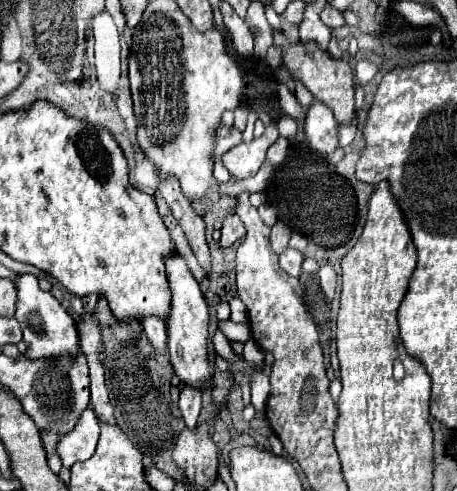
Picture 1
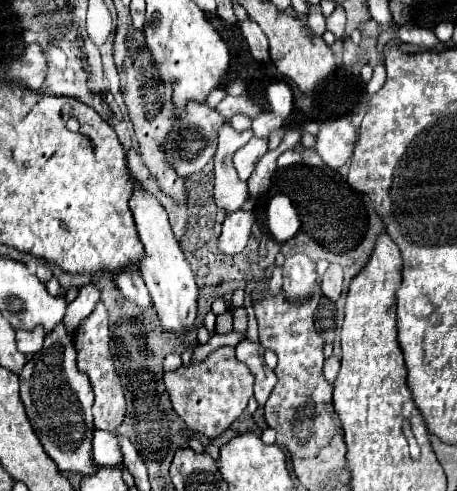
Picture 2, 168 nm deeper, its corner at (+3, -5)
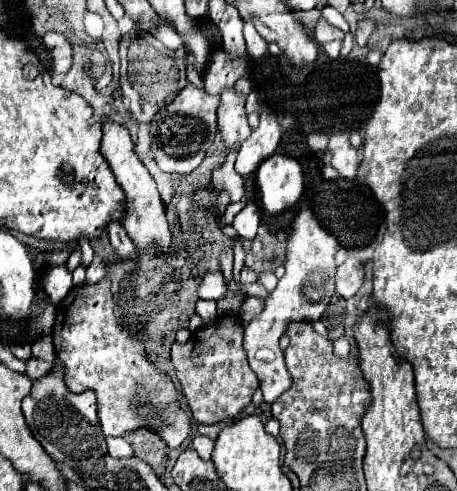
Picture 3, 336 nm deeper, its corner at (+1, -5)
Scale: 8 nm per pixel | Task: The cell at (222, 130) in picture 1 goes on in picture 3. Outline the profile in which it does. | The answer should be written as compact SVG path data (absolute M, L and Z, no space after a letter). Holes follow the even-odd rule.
M188 83L174 101L164 105L152 117L150 123L150 137L152 137L152 153L156 165L166 173L180 173L188 175L204 161L208 149L212 147L216 135L216 109L220 103L220 95L210 95L204 89Z

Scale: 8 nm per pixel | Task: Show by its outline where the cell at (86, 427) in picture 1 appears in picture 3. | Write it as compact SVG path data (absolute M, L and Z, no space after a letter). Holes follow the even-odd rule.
M108 437L106 443L108 443L108 453L112 457L132 457L134 455L132 445L124 437Z

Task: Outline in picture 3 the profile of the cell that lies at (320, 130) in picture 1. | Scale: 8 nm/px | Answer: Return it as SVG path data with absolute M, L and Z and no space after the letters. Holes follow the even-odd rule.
M336 133L330 137L330 151L332 151L332 167L344 179L356 179L360 169L358 151L350 145L350 133Z

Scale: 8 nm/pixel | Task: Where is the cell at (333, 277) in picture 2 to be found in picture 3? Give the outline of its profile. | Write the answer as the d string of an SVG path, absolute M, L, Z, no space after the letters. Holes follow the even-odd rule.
M346 259L336 271L336 293L344 299L350 299L364 281L364 265L358 259Z

